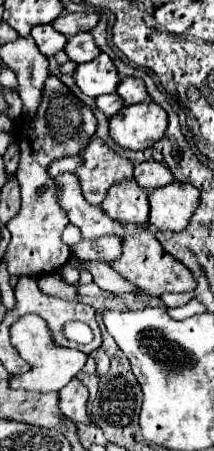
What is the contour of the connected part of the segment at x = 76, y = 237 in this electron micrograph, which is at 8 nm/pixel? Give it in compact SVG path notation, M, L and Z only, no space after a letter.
M69 224L64 229L61 238L64 243L72 247L82 239L82 236L78 228L71 227L71 224Z

